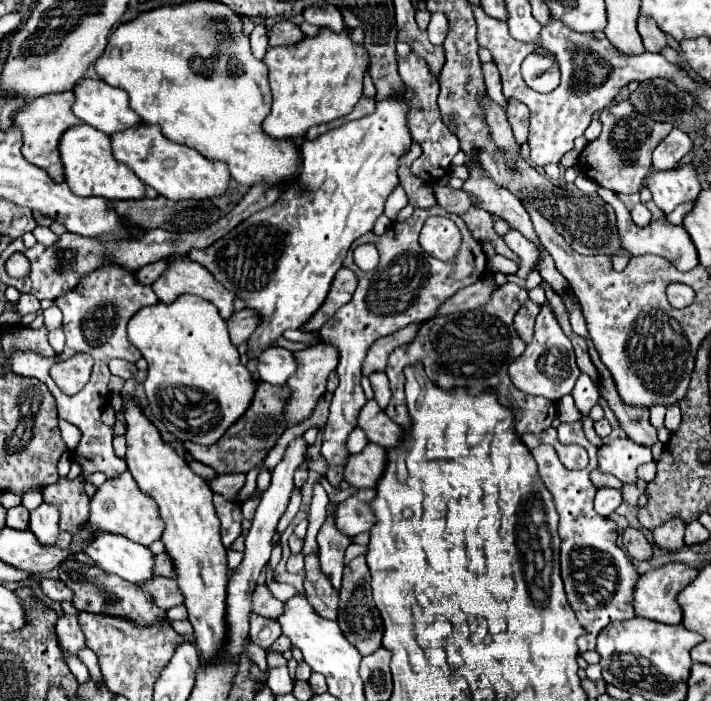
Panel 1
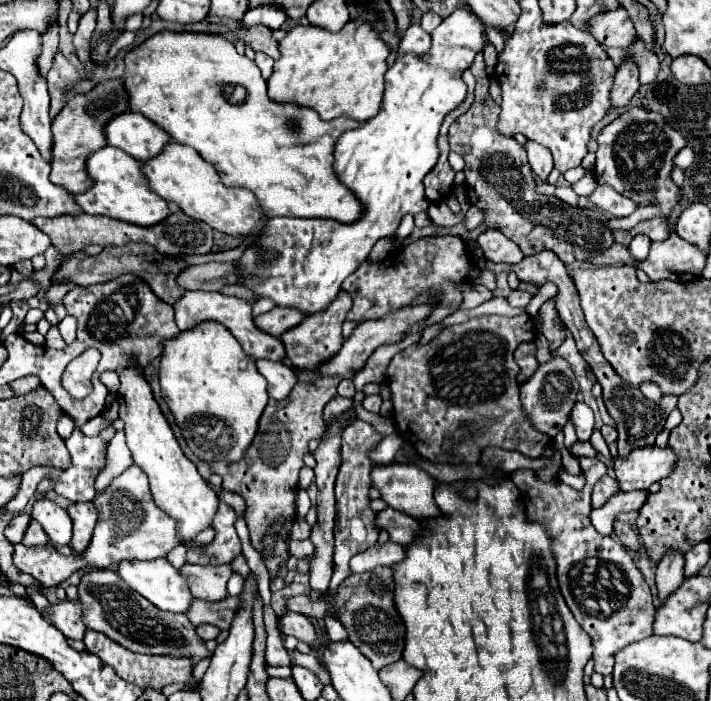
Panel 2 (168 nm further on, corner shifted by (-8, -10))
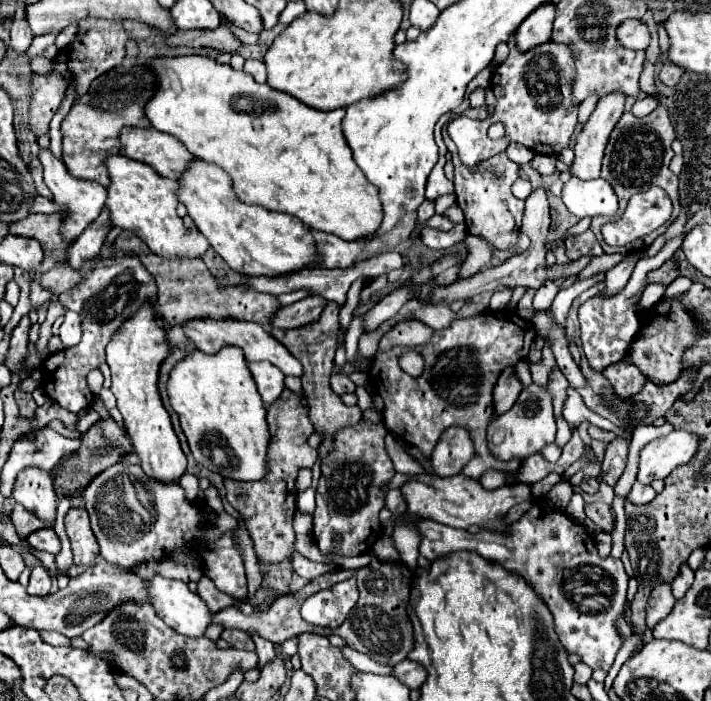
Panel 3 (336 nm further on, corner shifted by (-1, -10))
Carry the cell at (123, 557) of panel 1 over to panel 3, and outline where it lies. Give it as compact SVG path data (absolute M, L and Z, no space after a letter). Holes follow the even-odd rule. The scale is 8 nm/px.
M153 575L153 579L145 579L145 585L147 585L151 605L155 607L157 615L171 629L175 629L175 631L179 631L181 635L187 635L187 637L201 637L205 633L207 625L211 623L211 611L203 603L203 599L187 587L187 583L177 581L177 579L167 579L163 575Z

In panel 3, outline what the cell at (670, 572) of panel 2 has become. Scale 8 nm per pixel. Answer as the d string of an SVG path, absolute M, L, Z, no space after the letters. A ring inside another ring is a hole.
M661 581L657 587L651 591L649 603L647 603L647 627L653 629L673 607L675 597L671 593L671 583Z

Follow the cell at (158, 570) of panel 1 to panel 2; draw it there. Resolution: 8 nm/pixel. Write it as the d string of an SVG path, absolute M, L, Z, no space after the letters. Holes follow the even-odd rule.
M186 563L180 569L182 577L190 583L192 595L202 601L220 601L226 599L226 583L232 575L230 565L190 565Z

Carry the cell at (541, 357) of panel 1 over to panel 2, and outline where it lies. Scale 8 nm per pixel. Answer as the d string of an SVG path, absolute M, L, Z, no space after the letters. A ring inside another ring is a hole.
M552 357L550 363L544 363L538 367L538 371L520 387L520 401L522 411L530 419L530 423L536 427L536 431L546 433L550 437L556 437L556 433L562 431L578 393L578 381L574 379L574 371L570 369L568 361L560 357Z

